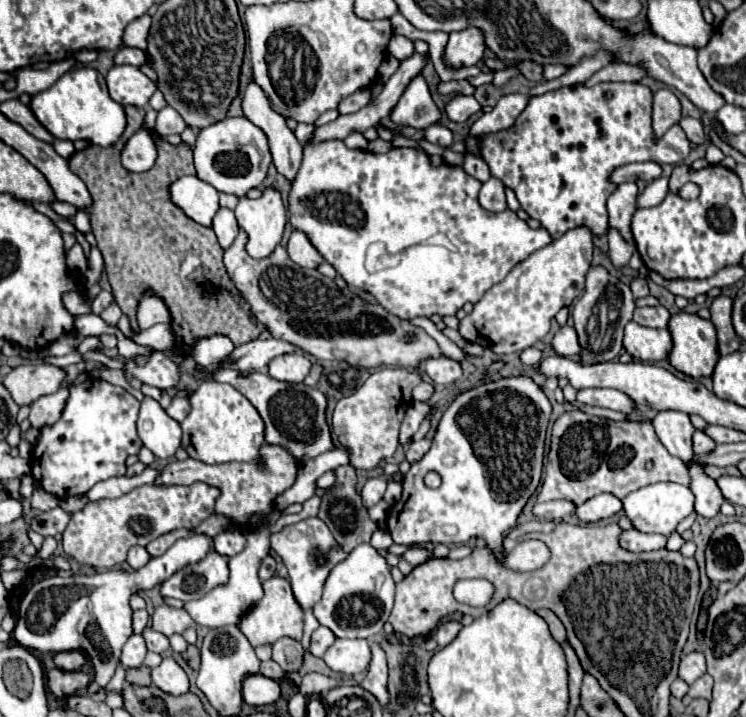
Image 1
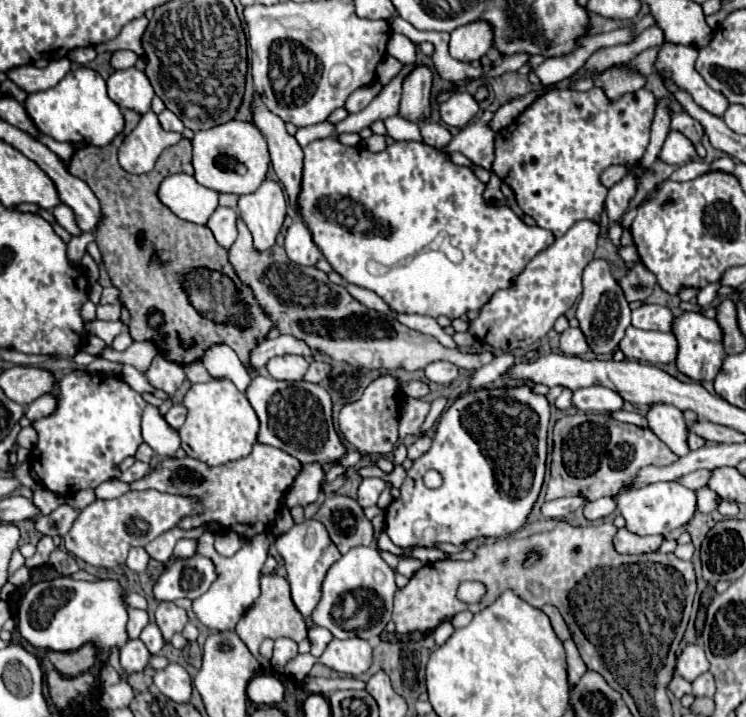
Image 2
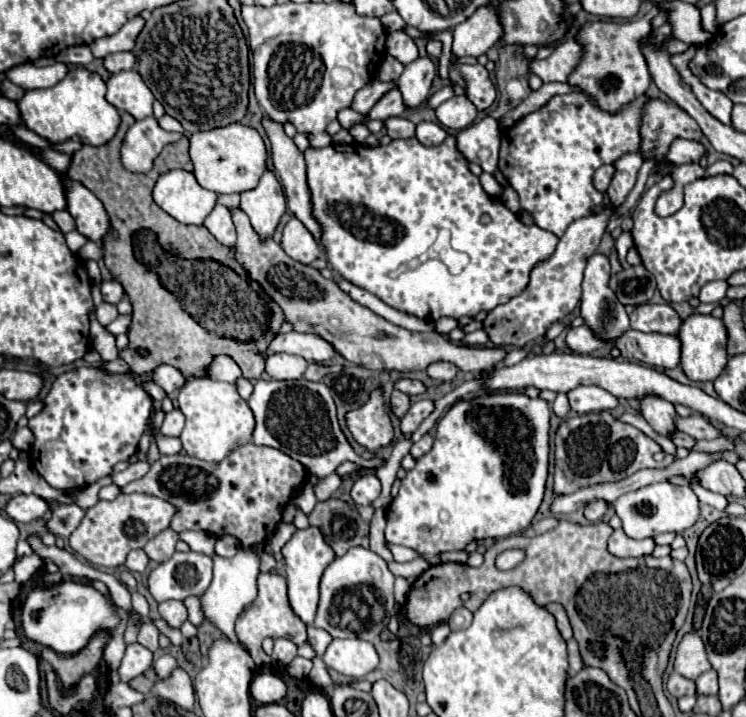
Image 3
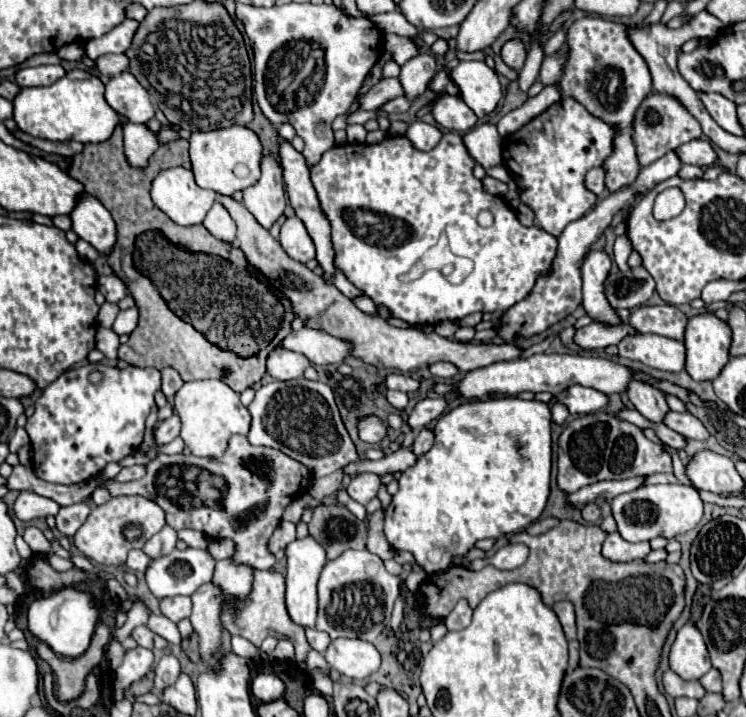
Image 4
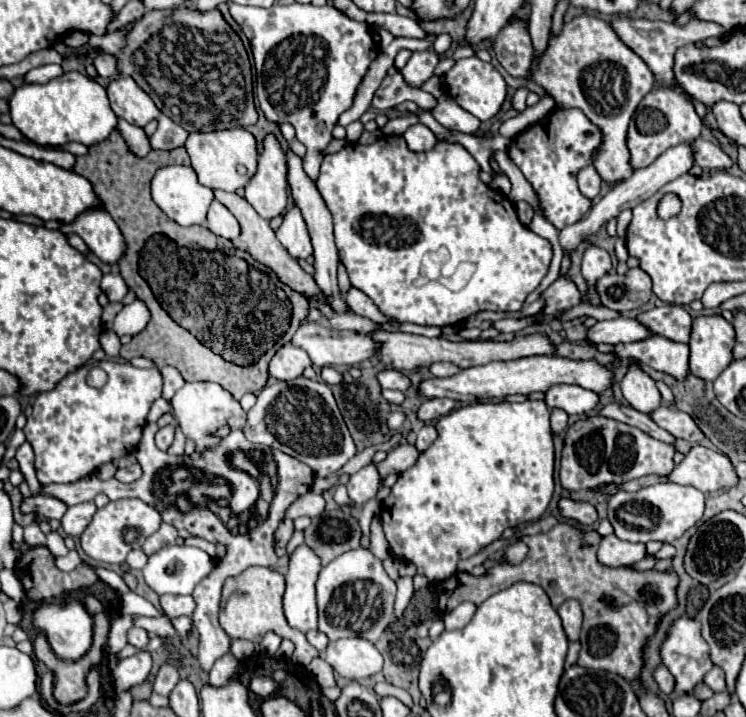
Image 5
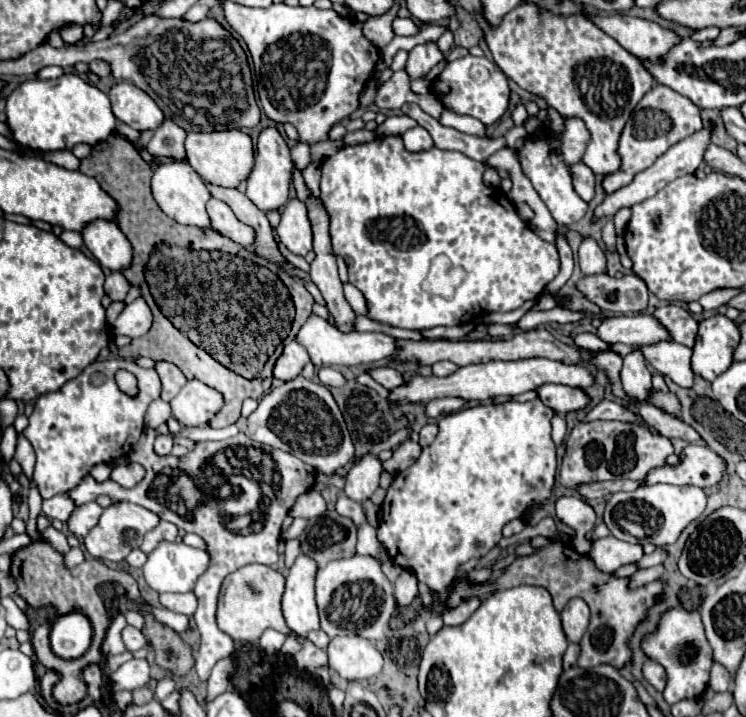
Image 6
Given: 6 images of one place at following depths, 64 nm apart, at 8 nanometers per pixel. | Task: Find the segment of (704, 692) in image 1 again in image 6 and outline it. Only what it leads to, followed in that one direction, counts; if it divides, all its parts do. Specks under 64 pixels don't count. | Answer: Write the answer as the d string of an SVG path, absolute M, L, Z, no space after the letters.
M714 664L714 666L712 666L708 686L710 686L714 692L726 692L726 690L730 688L730 676L728 676L728 670L726 670L722 664Z

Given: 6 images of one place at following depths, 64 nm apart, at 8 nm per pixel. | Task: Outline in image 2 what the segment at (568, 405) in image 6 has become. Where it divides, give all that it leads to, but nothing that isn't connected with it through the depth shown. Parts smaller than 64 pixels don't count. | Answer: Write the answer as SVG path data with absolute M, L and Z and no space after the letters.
M580 388L574 392L574 406L586 412L610 412L624 406L624 398L610 388Z

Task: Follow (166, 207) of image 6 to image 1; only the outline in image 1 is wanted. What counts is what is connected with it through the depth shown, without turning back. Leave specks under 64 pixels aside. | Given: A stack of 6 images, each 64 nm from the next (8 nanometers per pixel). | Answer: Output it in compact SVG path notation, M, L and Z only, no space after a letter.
M182 176L170 186L170 192L172 202L180 206L188 218L202 226L212 226L212 218L220 208L216 188L202 182L198 176Z

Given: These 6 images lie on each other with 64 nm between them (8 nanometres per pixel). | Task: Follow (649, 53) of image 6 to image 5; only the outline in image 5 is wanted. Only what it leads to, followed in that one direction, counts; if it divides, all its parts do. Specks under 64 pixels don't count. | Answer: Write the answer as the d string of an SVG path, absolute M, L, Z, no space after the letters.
M620 18L620 20L614 20L610 24L612 24L612 28L616 28L616 34L624 40L624 44L628 44L628 48L632 48L648 64L648 68L656 76L658 86L672 88L680 94L686 94L686 92L678 86L674 72L672 72L676 50L686 46L686 44L692 44L694 40L706 40L710 36L720 36L724 32L724 28L720 24L698 20L698 18L692 18L686 26L674 26L668 22L660 22L660 20L652 22L652 20L630 20L630 18Z

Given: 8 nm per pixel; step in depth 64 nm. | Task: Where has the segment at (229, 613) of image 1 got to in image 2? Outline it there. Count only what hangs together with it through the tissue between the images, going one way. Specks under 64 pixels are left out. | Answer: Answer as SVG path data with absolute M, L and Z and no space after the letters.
M204 532L197 539L197 553L212 558L216 564L216 570L218 570L218 580L210 586L210 590L206 594L202 594L200 598L192 600L192 612L196 614L198 622L208 626L210 630L234 630L236 628L240 616L260 596L260 570L266 562L272 540L274 538L270 532L262 532L262 534L246 540L244 546L234 556L226 558L214 550L214 536L210 532Z

